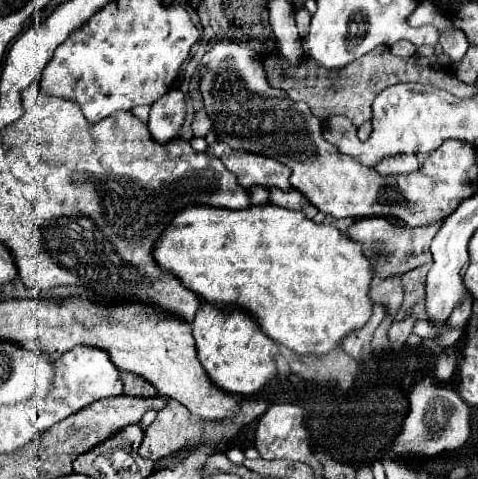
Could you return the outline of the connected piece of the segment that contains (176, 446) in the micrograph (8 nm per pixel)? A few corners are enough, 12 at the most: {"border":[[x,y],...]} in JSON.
{"border":[[167,400],[139,456],[159,460],[207,440],[209,422]]}

